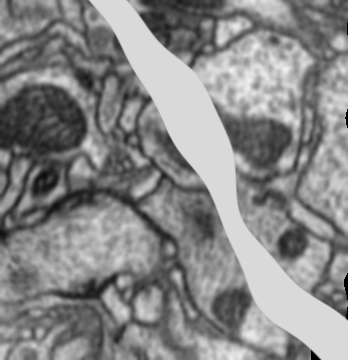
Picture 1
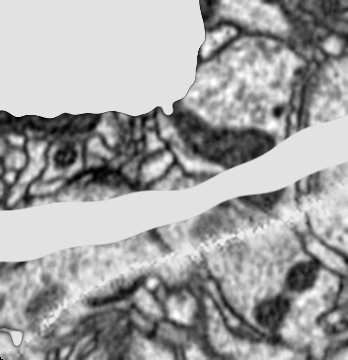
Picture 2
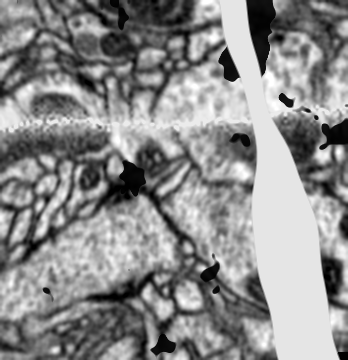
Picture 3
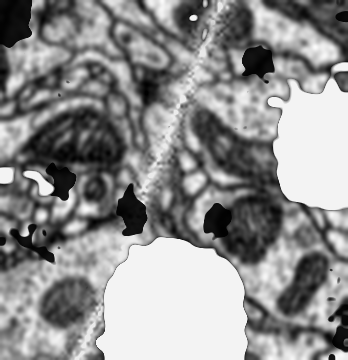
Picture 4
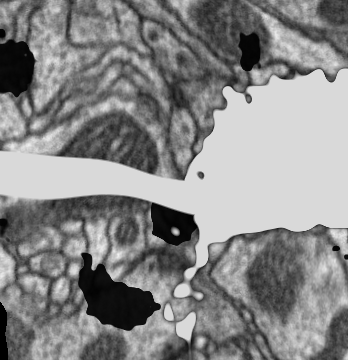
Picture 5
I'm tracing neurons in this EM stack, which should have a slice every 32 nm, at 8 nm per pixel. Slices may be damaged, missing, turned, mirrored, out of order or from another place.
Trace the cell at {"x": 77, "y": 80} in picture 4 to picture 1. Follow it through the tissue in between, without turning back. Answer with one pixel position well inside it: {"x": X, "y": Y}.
{"x": 55, "y": 45}

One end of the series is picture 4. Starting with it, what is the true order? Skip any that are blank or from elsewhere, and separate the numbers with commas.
4, 5, 2, 1, 3

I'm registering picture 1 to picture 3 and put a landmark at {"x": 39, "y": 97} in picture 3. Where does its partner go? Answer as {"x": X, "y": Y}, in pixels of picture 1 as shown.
{"x": 30, "y": 86}

